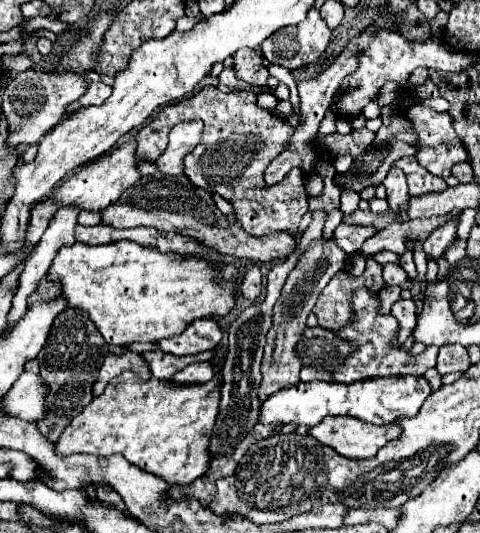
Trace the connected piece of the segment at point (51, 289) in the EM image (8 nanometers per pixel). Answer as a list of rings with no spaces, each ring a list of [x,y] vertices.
[[[42,279],[42,281],[38,283],[36,293],[28,299],[28,305],[32,307],[34,303],[40,303],[40,301],[50,301],[50,299],[58,299],[58,297],[60,297],[60,289],[58,289],[58,285],[48,283],[46,279]]]

